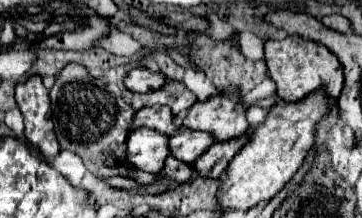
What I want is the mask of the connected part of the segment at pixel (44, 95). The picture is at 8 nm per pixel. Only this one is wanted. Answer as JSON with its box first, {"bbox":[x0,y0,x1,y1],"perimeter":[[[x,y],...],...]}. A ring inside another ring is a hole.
{"bbox":[16,76,58,162],"perimeter":[[[40,76],[16,86],[16,104],[24,116],[24,136],[50,162],[58,152],[58,140],[50,120],[50,98]]]}

